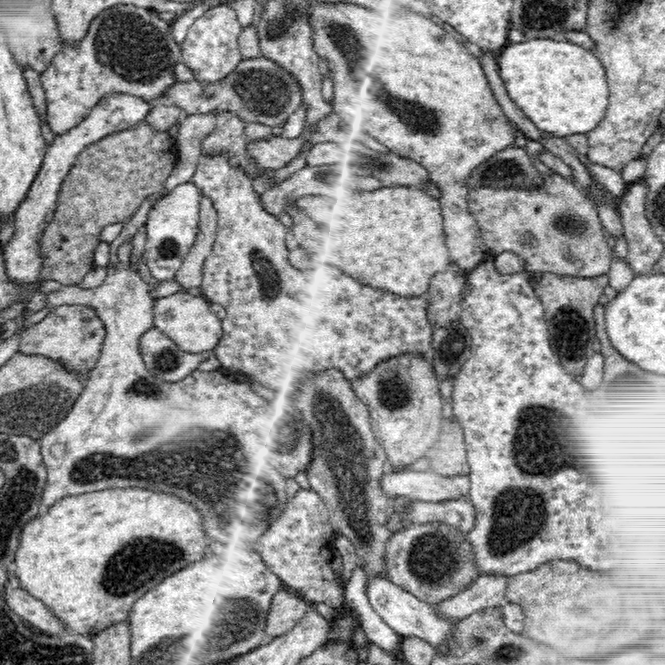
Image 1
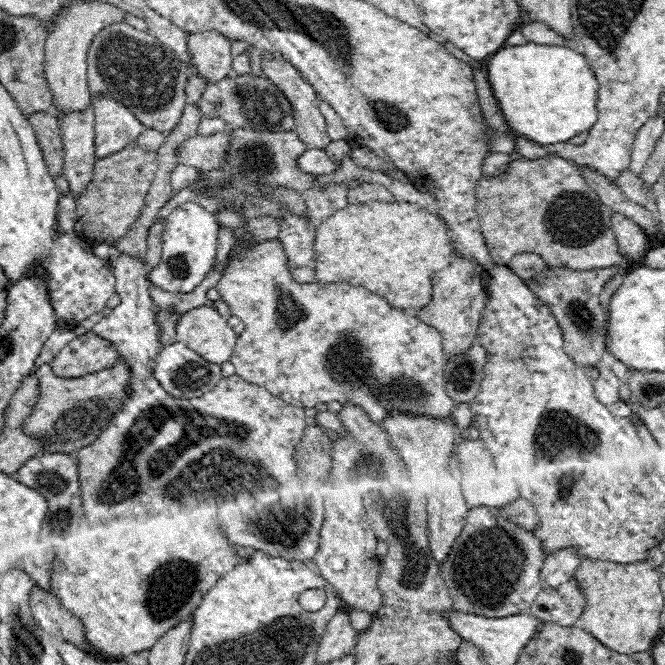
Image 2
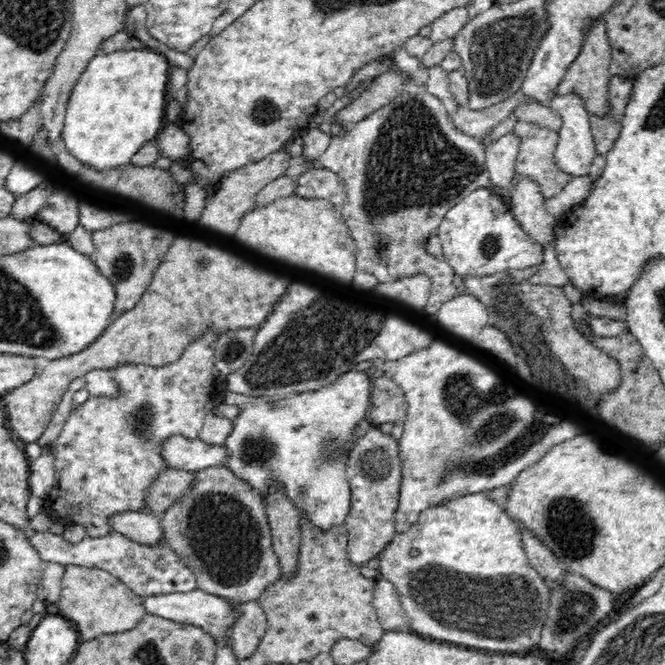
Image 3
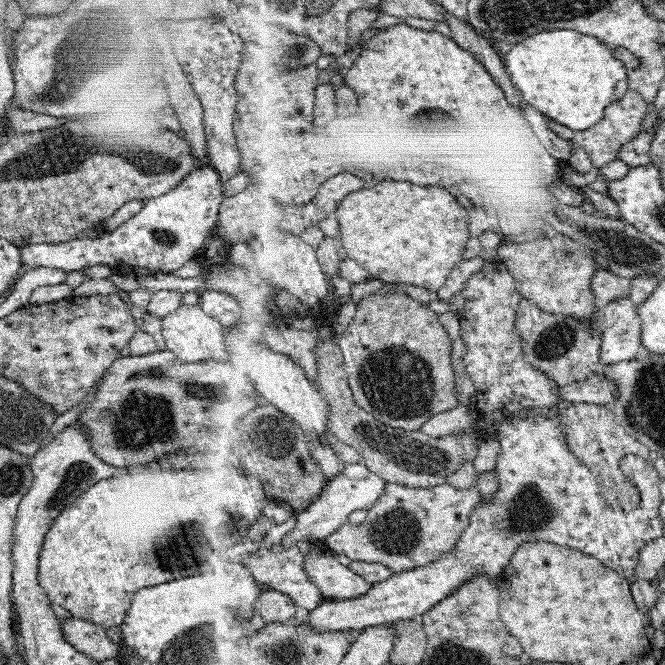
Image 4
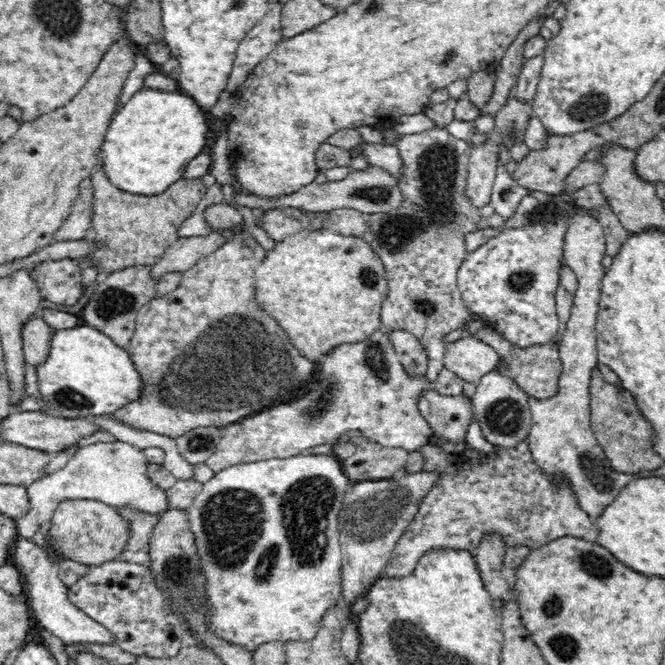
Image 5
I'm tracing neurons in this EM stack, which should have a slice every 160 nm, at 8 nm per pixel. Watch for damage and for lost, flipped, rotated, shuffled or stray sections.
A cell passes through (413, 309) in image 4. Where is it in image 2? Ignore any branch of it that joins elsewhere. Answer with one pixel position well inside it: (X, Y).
(425, 444)

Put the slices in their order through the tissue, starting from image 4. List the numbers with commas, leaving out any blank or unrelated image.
4, 1, 2, 3, 5

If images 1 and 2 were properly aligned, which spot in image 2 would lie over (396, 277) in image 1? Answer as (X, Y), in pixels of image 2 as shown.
(405, 290)

